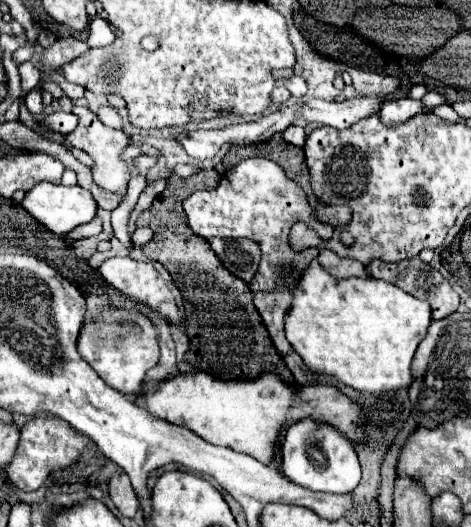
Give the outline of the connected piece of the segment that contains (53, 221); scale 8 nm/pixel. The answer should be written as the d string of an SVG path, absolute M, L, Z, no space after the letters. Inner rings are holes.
M40 182L36 184L22 200L22 206L26 208L26 212L38 220L42 226L46 226L50 232L58 234L58 236L66 236L70 230L74 230L80 224L90 222L96 216L96 202L92 198L92 194L80 186L56 186L50 182Z

